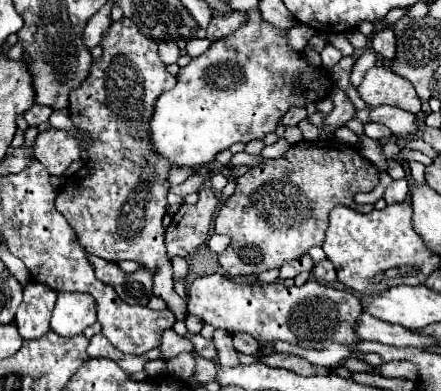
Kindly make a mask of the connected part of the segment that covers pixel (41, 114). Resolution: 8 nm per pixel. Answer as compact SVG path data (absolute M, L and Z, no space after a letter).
M34 103L34 105L24 113L24 119L28 121L28 125L36 127L36 125L44 123L44 121L50 117L50 113L52 113L52 109L50 109L50 107L44 107L44 105Z

